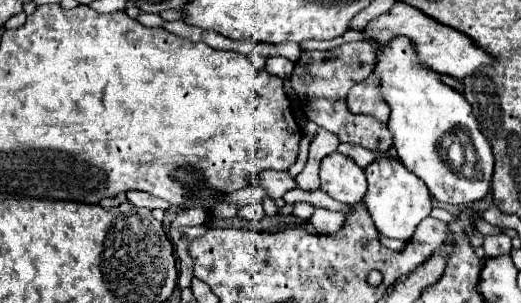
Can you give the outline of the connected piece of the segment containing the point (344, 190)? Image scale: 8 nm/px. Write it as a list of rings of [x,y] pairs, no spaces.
[[[333,152],[321,162],[321,188],[339,202],[357,204],[367,192],[365,172],[351,158]]]

